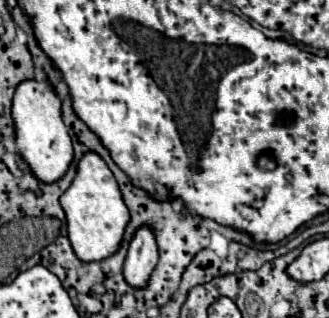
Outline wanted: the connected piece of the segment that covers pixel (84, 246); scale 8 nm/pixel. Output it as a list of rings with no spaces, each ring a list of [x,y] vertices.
[[[84,154],[72,186],[60,196],[60,204],[66,212],[68,238],[82,262],[100,262],[118,252],[124,230],[130,222],[130,212],[122,200],[116,178],[98,154]]]

